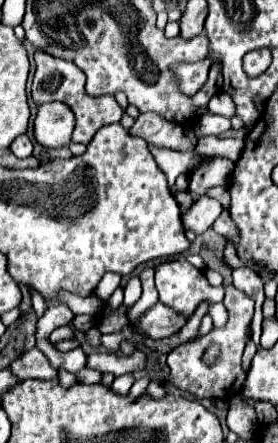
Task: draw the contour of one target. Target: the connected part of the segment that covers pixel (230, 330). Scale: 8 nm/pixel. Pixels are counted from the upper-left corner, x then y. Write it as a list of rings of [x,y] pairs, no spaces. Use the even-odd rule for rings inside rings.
[[[229,284],[229,286],[225,286],[223,304],[229,310],[229,322],[223,328],[211,330],[207,336],[203,336],[199,340],[191,340],[191,342],[181,344],[185,348],[175,348],[173,352],[169,352],[167,382],[171,386],[183,390],[183,392],[193,394],[195,398],[215,398],[215,400],[231,398],[231,396],[241,392],[243,382],[246,379],[246,372],[241,364],[245,344],[249,342],[249,324],[251,324],[251,318],[253,318],[255,300]],[[215,344],[219,346],[219,356],[217,356],[215,362],[207,364],[203,360],[203,356],[209,350],[209,346],[215,346]]]

